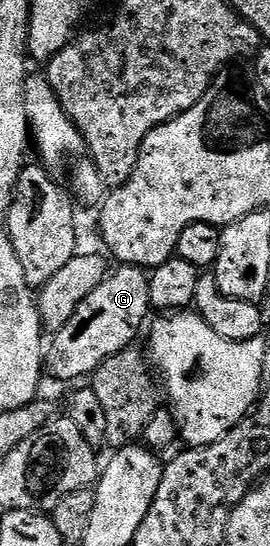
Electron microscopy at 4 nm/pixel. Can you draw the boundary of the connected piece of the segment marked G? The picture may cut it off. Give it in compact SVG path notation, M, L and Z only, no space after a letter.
M128 265L118 266L110 270L105 279L95 289L95 293L87 296L87 301L75 309L75 317L63 325L52 336L53 344L47 347L47 371L57 379L81 379L84 375L92 376L101 368L103 361L121 354L123 351L130 350L137 339L137 334L146 326L145 318L151 314L149 305L149 275L140 267L130 267Z

